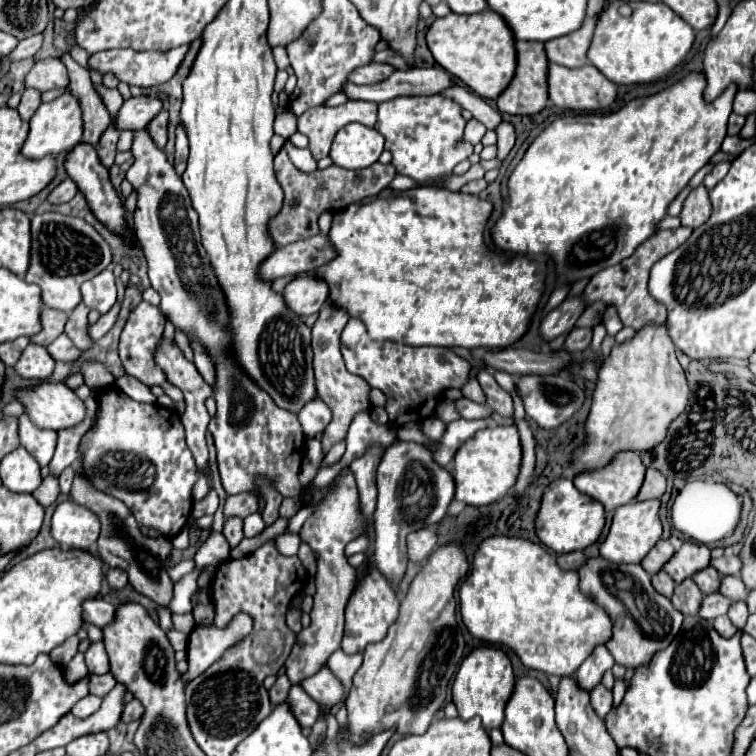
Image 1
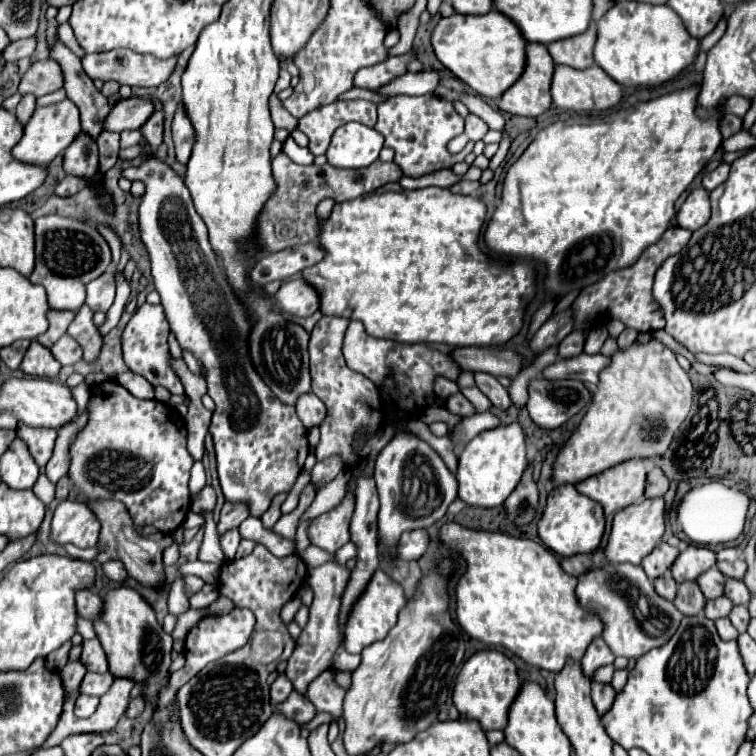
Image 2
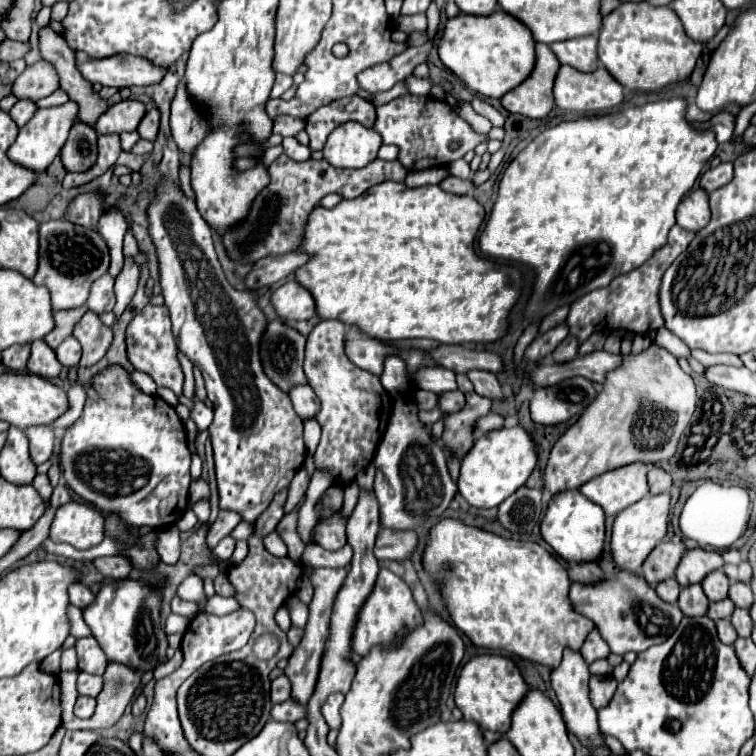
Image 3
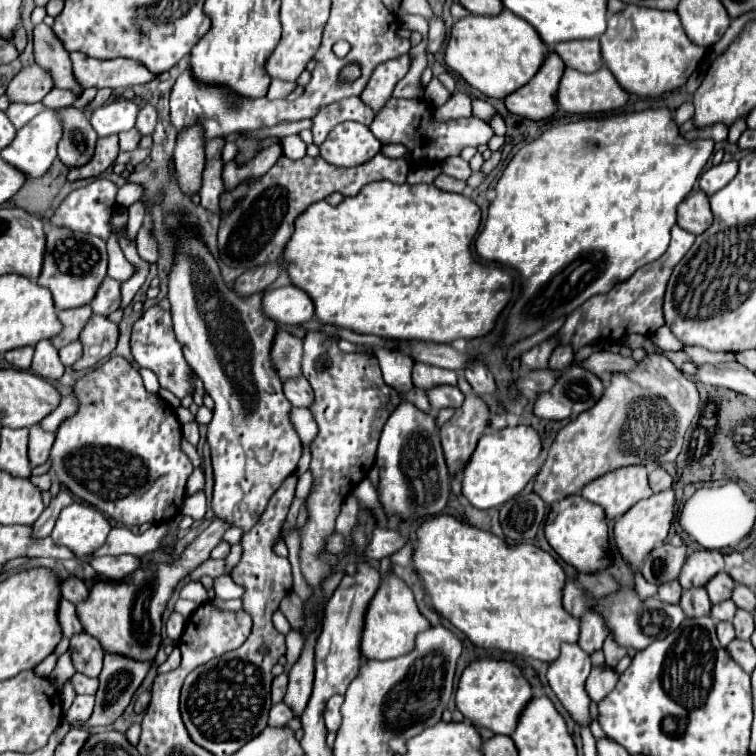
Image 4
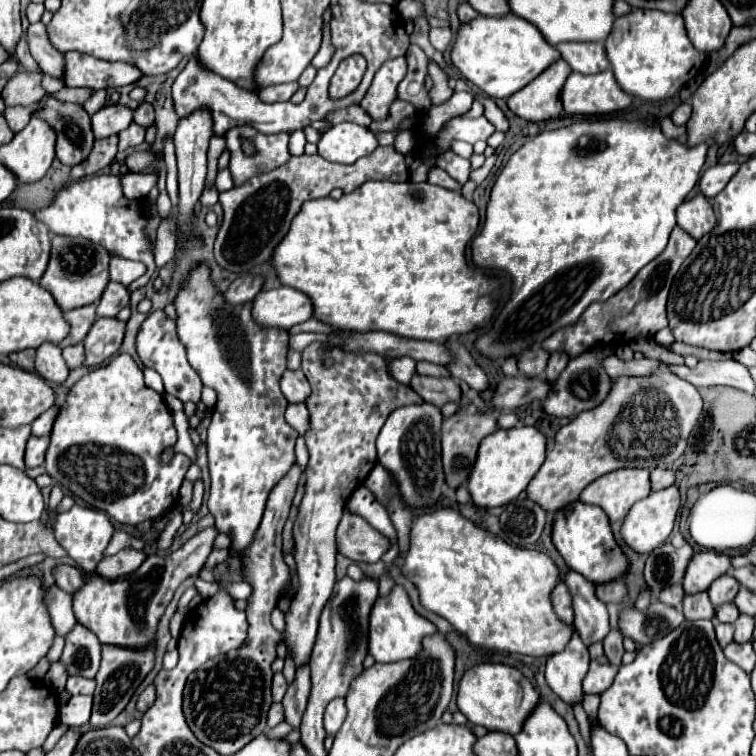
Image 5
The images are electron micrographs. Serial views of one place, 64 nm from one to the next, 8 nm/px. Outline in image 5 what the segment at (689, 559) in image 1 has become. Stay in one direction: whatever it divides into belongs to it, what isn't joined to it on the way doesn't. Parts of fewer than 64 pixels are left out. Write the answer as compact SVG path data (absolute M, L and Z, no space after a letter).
M712 550L696 552L688 564L688 570L682 582L684 592L696 594L696 592L708 590L710 584L722 574L726 574L730 568L732 568L730 556L722 552L712 552Z

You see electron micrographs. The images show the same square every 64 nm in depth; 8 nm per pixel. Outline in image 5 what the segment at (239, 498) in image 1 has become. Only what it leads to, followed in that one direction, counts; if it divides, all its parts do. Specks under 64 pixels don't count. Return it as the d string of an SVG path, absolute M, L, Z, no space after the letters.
M206 528L190 538L180 550L172 552L170 556L156 556L150 554L144 564L136 570L136 588L134 578L116 578L108 580L98 574L86 576L84 586L74 592L74 616L80 624L92 630L102 644L118 644L128 648L144 648L156 636L156 626L160 616L164 614L166 606L170 604L176 588L190 576L196 576L202 564L206 562L208 554L212 552L212 544L216 538L216 528Z

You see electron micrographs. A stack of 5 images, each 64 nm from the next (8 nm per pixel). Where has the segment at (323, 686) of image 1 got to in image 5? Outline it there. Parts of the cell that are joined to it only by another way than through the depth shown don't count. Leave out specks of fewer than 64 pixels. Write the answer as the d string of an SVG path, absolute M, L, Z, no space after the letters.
M334 698L326 706L326 714L324 714L324 730L326 730L326 734L334 736L340 730L340 726L344 724L344 716L346 716L344 698Z

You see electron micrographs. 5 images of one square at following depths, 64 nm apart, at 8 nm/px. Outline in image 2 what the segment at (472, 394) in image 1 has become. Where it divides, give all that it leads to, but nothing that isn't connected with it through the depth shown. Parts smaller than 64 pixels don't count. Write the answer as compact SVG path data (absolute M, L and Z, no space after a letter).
M474 386L474 388L464 388L462 394L472 402L476 414L480 414L480 412L488 412L490 406L492 406L492 402L490 402L490 400L488 400L476 386Z

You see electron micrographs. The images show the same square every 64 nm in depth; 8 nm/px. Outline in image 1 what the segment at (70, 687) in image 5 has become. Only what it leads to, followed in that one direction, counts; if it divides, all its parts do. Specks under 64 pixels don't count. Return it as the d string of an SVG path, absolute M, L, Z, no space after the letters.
M108 672L108 674L102 674L102 676L96 676L96 674L90 674L88 676L88 688L90 688L90 694L94 696L106 696L116 684L116 678Z

